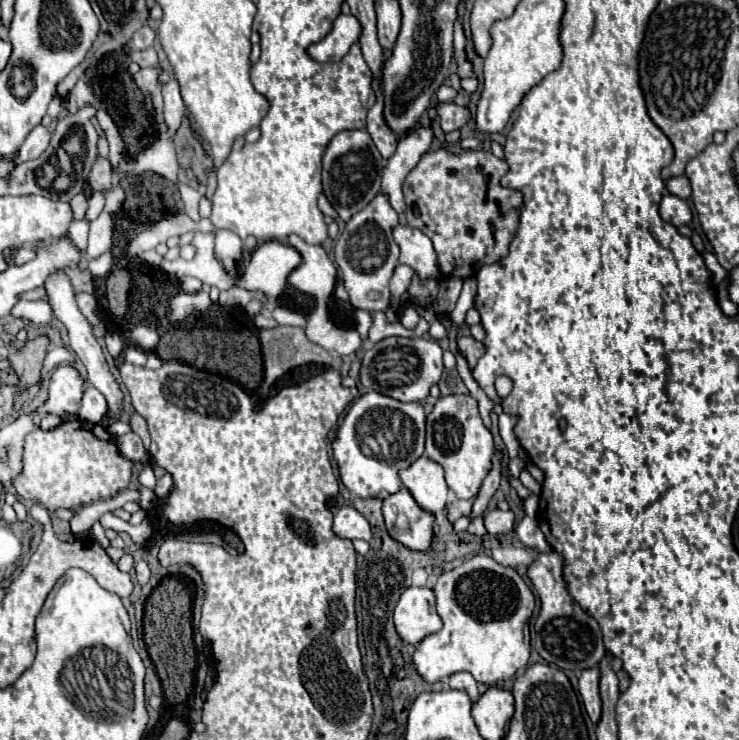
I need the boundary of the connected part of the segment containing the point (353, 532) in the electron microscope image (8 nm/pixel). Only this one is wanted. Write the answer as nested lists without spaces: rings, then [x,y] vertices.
[[[344,505],[334,515],[334,533],[344,539],[364,539],[370,541],[370,523],[368,519],[358,513],[352,505]]]

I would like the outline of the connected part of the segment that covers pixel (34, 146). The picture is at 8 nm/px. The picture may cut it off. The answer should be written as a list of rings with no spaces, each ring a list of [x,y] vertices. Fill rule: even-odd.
[[[38,125],[30,131],[30,135],[26,137],[24,145],[20,147],[20,155],[18,155],[18,161],[30,161],[30,159],[36,159],[44,153],[44,149],[48,147],[50,143],[50,131],[44,127],[44,125]]]

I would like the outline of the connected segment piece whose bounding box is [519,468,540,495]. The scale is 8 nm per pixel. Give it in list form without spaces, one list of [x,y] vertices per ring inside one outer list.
[[[526,468],[521,471],[519,479],[526,488],[534,493],[534,495],[540,495],[540,483],[530,475]]]

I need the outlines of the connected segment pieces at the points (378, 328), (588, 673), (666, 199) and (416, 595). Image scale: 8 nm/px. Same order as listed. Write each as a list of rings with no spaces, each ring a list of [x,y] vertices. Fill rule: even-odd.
[[[376,311],[376,313],[374,313],[374,325],[372,325],[372,329],[370,329],[368,339],[370,339],[372,343],[378,343],[380,339],[390,337],[390,335],[422,337],[422,335],[426,335],[426,333],[428,333],[428,327],[424,327],[424,333],[418,331],[418,329],[406,329],[406,327],[402,327],[398,321],[396,321],[396,323],[390,323],[390,321],[386,319],[386,311]]]
[[[592,667],[592,669],[584,669],[580,675],[580,695],[584,699],[586,711],[592,717],[592,721],[600,719],[600,695],[598,695],[598,683],[600,683],[600,669]]]
[[[666,193],[662,197],[662,203],[660,203],[660,217],[676,227],[680,225],[688,225],[692,221],[692,213],[690,213],[690,207],[684,199],[676,197],[676,195],[670,195]]]
[[[408,587],[394,609],[394,627],[398,637],[410,645],[418,645],[426,635],[440,631],[442,621],[434,607],[434,591]]]

